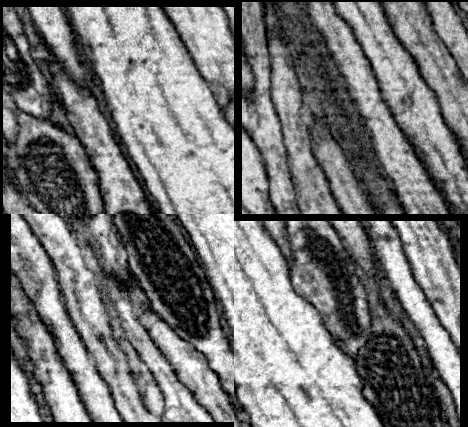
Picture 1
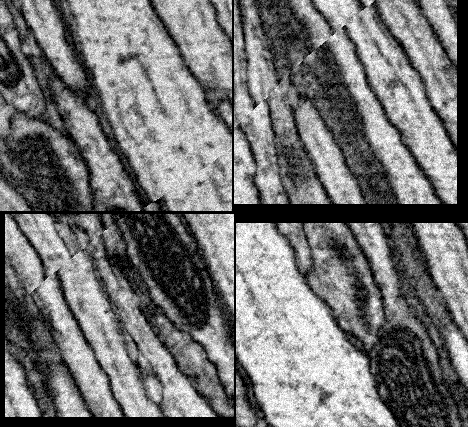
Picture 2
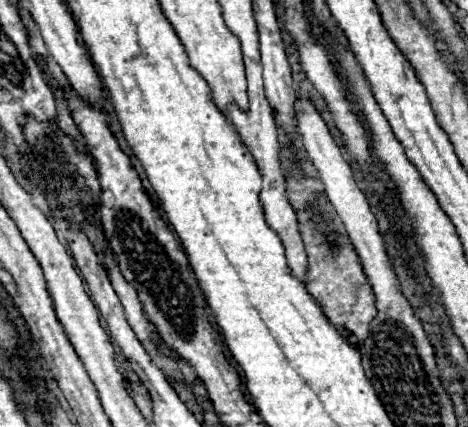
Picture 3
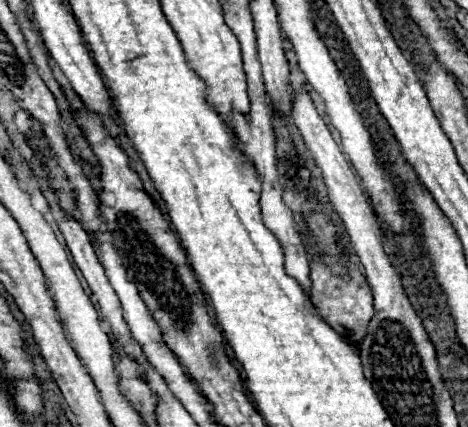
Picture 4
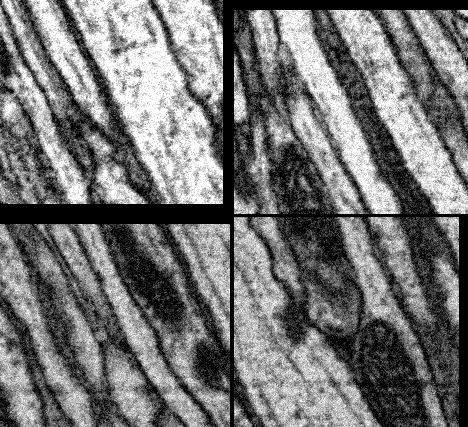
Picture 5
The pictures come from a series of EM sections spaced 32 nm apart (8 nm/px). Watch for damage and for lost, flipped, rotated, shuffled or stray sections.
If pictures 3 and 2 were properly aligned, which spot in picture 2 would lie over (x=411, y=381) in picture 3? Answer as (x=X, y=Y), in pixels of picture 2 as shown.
(x=418, y=385)

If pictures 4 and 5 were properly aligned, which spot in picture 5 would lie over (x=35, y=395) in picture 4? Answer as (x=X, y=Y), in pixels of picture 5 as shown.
(x=30, y=405)

